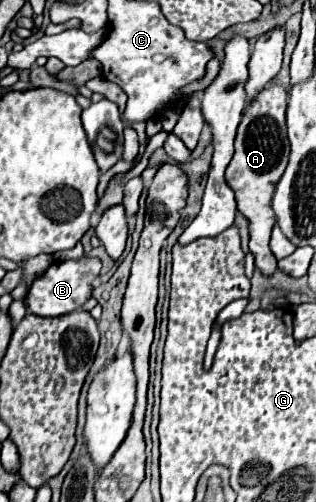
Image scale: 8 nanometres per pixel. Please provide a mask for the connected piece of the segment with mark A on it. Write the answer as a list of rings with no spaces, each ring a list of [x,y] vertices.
[[[279,85],[265,87],[243,111],[243,119],[235,137],[235,155],[227,167],[227,183],[233,187],[237,197],[237,209],[249,221],[249,251],[255,257],[255,265],[263,275],[277,271],[277,259],[269,249],[275,215],[271,209],[271,197],[281,173],[289,161],[289,139],[285,125],[287,93]]]

